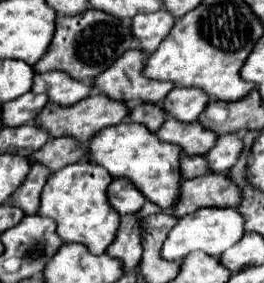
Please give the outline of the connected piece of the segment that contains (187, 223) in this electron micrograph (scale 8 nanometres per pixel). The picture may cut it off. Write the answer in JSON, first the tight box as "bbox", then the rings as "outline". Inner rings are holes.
{"bbox":[162,208,244,260],"outline":[[[202,208],[178,220],[162,246],[162,256],[166,260],[182,260],[186,254],[202,250],[218,258],[224,250],[234,246],[244,236],[244,222],[244,216],[236,208]]]}

